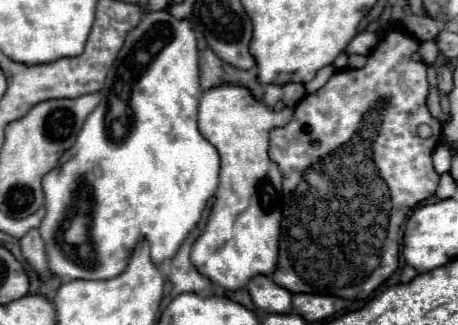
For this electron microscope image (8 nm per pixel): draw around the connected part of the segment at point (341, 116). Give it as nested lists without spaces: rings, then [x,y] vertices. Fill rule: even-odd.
[[[391,28],[369,54],[363,68],[337,70],[323,88],[307,94],[295,106],[295,114],[287,126],[271,132],[269,158],[283,174],[279,266],[271,280],[291,294],[311,292],[345,300],[365,300],[399,268],[401,224],[417,204],[435,194],[439,184],[439,174],[431,164],[431,152],[441,140],[441,124],[425,104],[429,94],[425,64],[411,60],[417,48],[419,42],[413,36]],[[421,124],[431,126],[433,134],[429,138],[417,134]],[[315,140],[319,140],[319,146],[313,146]]]

